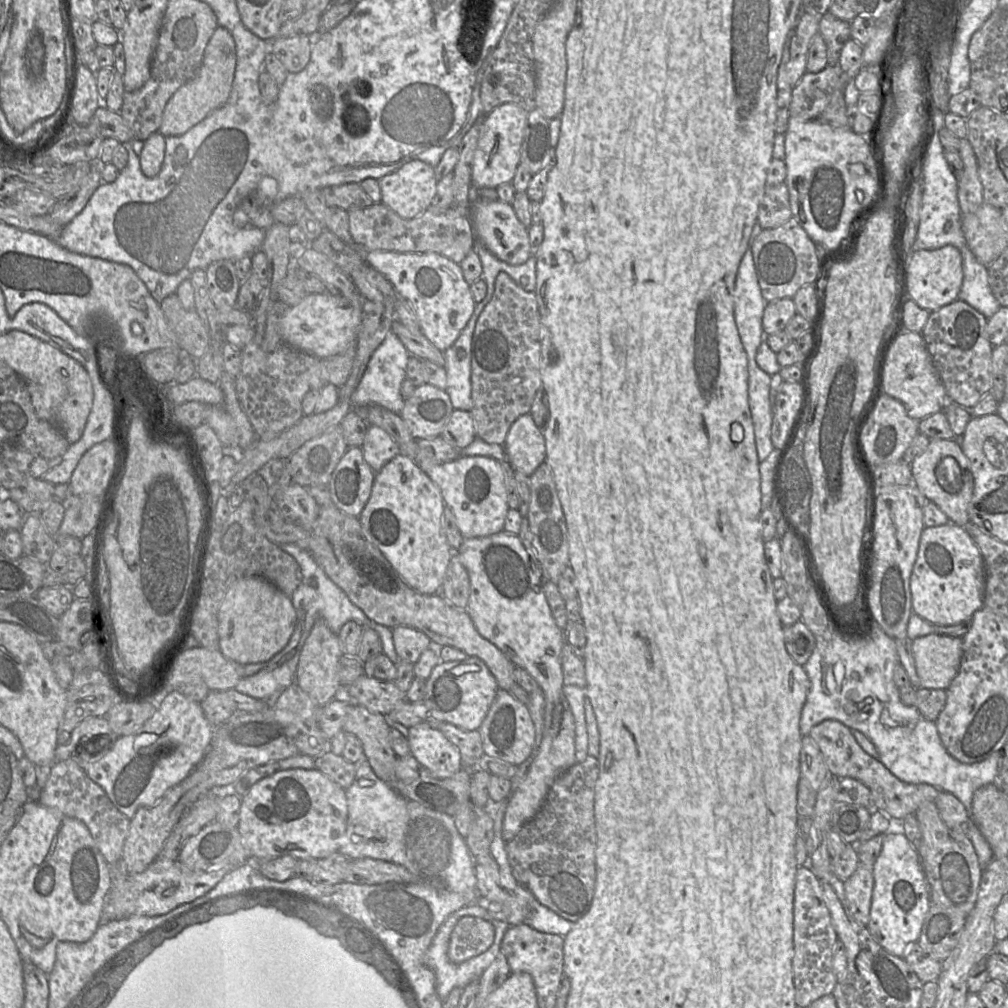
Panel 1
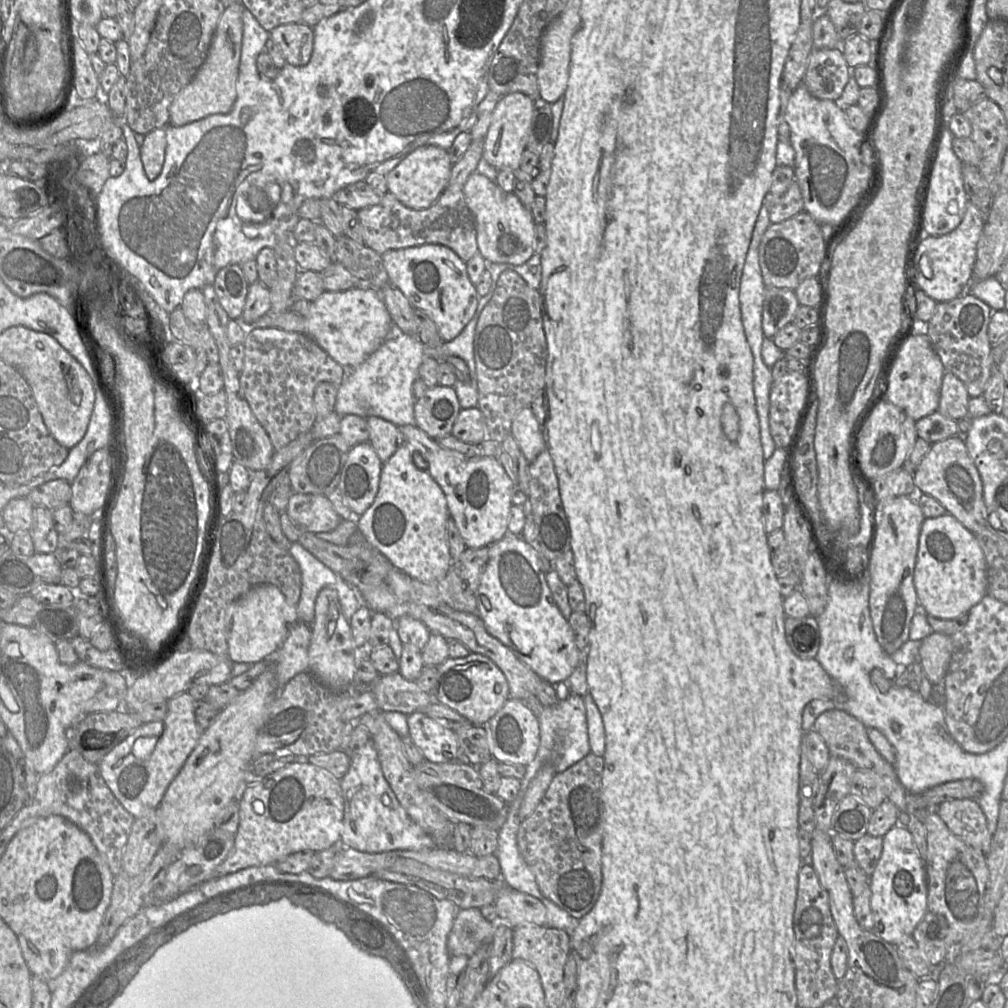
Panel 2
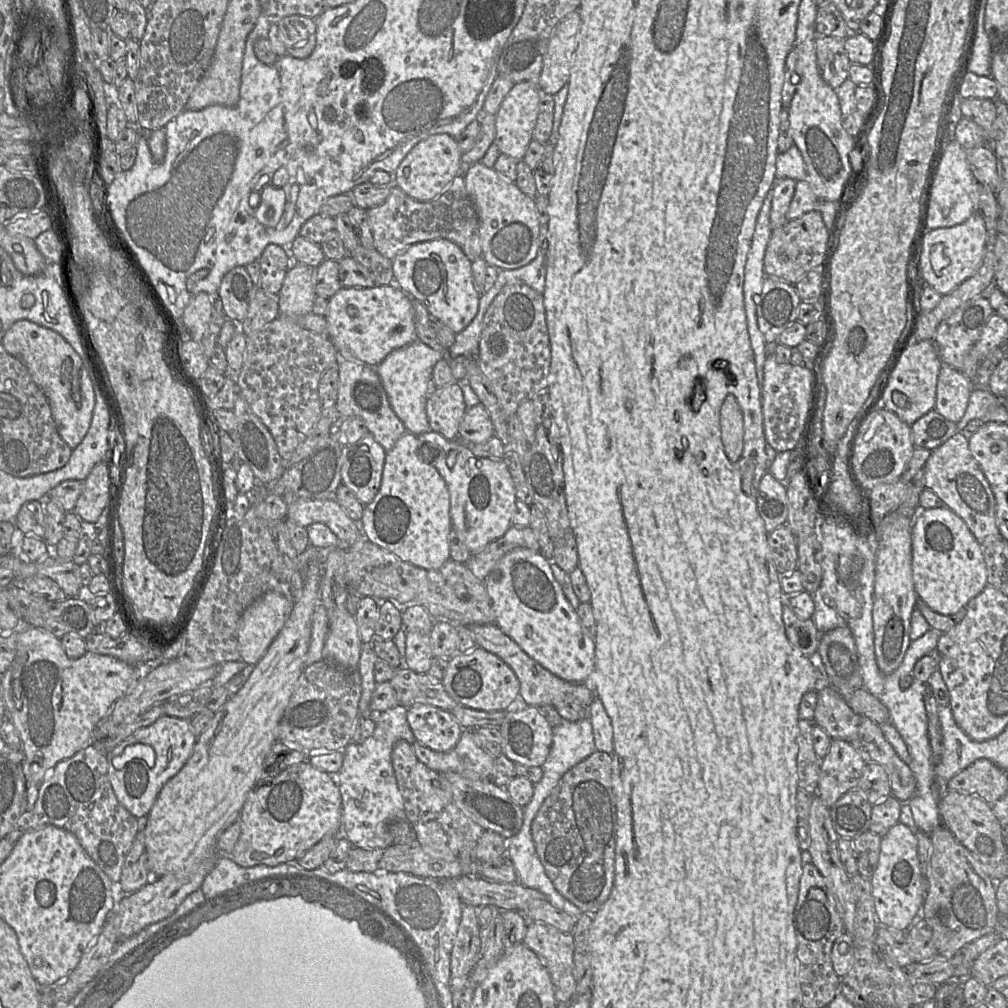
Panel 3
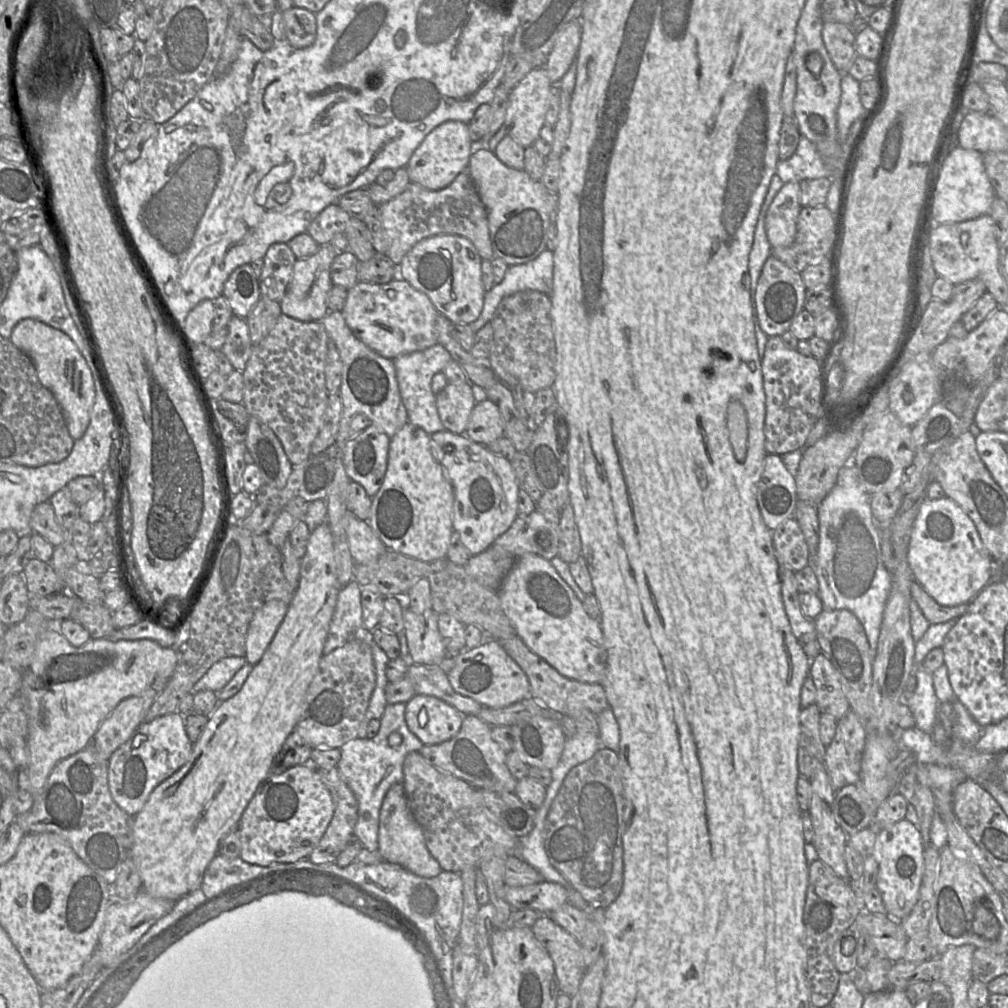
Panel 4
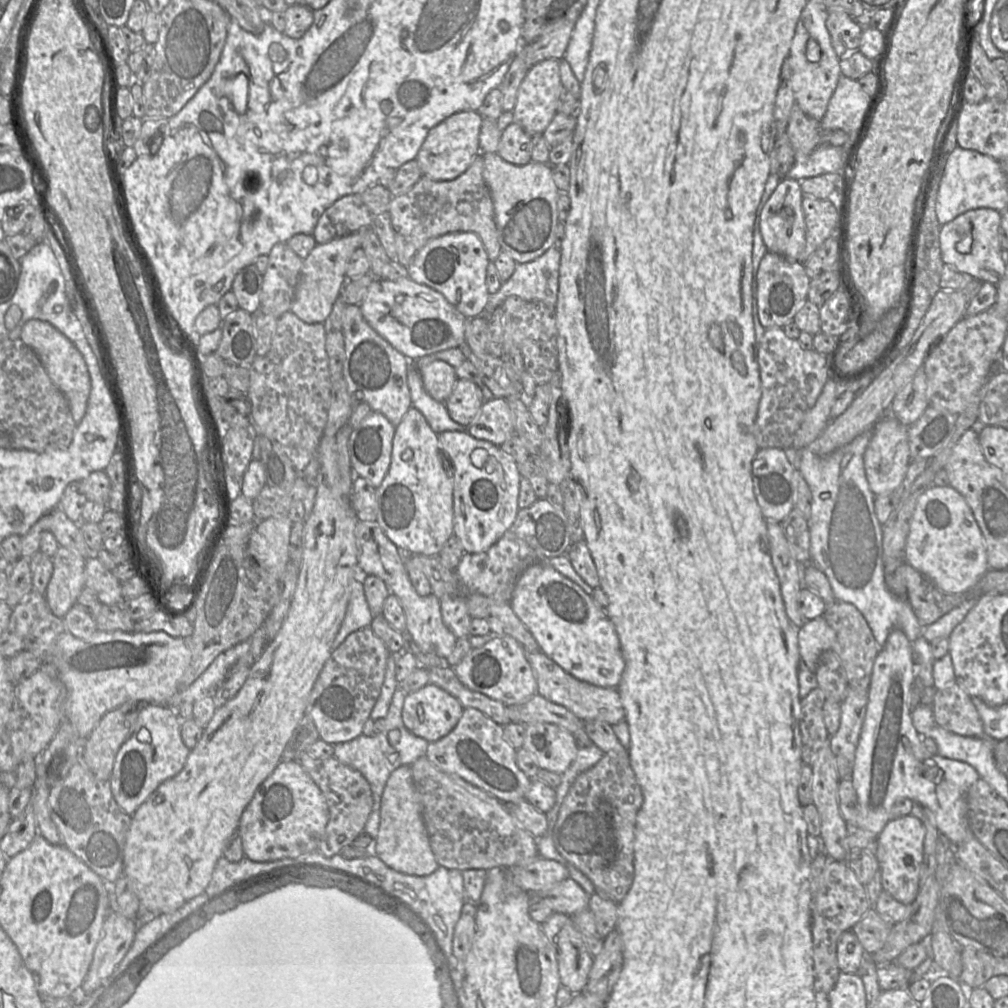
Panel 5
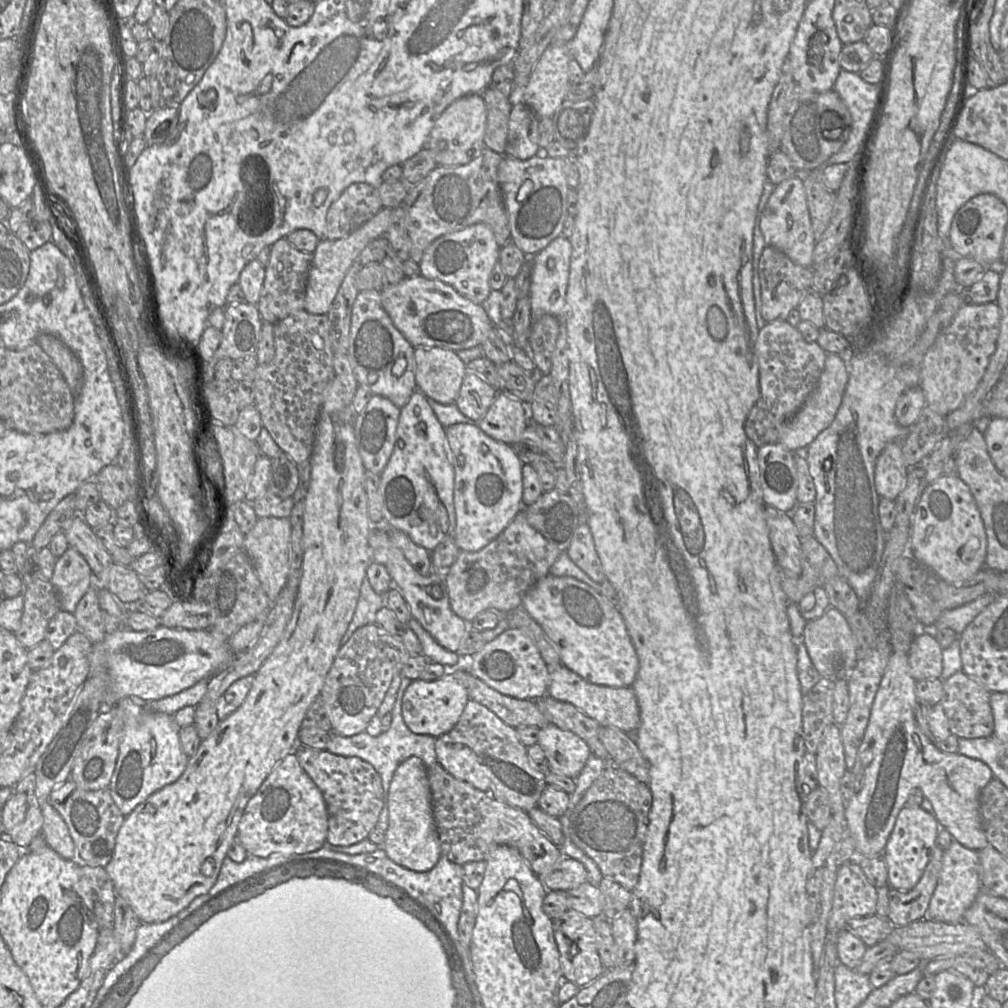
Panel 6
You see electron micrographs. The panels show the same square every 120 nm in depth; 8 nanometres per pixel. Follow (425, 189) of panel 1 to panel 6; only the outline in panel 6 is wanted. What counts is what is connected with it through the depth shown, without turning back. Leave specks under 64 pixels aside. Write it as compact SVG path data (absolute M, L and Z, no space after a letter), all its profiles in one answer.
M471 94L452 102L439 116L426 147L435 153L438 166L461 166L475 159L485 147L487 109L482 94Z

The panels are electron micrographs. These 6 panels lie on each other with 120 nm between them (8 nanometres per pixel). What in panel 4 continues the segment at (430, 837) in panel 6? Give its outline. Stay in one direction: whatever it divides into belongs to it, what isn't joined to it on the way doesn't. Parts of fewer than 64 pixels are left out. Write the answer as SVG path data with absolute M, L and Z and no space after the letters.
M402 782L391 786L384 797L379 817L378 851L385 862L399 865L420 877L433 878L443 871L426 846L423 830L409 808Z

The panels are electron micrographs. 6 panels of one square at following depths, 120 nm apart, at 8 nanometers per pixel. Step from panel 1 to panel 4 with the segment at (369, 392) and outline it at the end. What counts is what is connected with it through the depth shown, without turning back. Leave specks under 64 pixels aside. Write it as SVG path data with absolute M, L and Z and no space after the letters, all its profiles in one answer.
M435 344L425 350L402 354L393 360L398 387L402 402L406 408L408 422L420 427L429 435L445 428L440 420L436 395L432 392L431 383L433 376L441 372L452 360L449 352L440 344Z

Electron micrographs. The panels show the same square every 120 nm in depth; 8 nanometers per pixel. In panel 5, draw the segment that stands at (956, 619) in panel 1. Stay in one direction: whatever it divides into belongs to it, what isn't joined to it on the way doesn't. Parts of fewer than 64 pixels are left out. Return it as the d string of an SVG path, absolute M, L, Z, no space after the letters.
M950 485L931 486L917 500L904 559L942 592L969 591L990 569L981 530L964 497Z

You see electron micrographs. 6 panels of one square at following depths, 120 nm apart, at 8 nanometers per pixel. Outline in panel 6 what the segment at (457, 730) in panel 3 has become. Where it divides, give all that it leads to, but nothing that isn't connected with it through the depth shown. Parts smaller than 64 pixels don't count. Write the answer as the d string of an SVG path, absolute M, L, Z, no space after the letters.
M445 673L437 680L413 680L402 698L402 716L407 727L415 734L427 734L435 738L448 733L458 722L469 700L468 691L455 677Z

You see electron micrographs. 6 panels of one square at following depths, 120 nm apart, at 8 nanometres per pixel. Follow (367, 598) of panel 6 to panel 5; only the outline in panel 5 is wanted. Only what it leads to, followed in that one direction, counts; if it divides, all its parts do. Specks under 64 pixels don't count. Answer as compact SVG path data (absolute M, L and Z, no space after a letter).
M354 579L346 614L332 649L337 649L352 632L370 627L372 620L373 616L365 597L363 582Z

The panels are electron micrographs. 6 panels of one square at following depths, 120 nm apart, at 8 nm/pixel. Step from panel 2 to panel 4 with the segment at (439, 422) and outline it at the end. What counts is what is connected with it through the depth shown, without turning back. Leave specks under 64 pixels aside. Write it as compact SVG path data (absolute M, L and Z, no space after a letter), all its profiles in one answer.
M469 382L448 383L436 395L438 414L445 430L465 434L476 404L471 385Z

